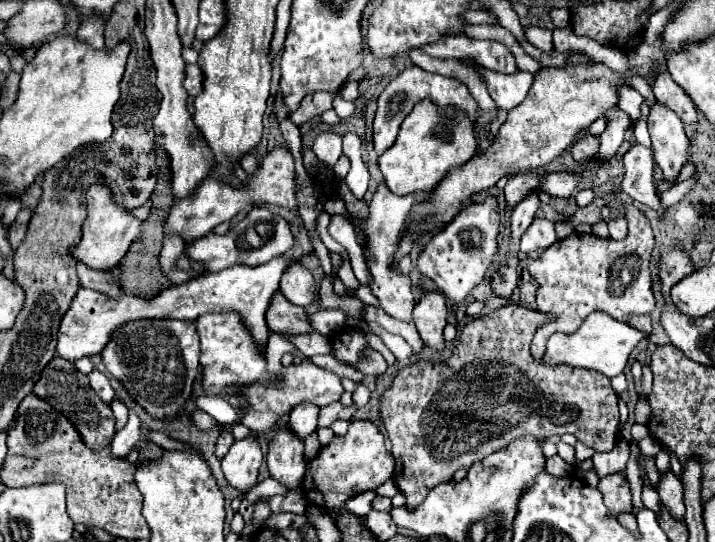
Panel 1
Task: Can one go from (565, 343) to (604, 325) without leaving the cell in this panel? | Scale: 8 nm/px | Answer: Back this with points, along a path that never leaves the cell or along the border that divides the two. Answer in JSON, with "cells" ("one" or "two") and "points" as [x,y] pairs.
{"cells":"one","points":[[598,343]]}

